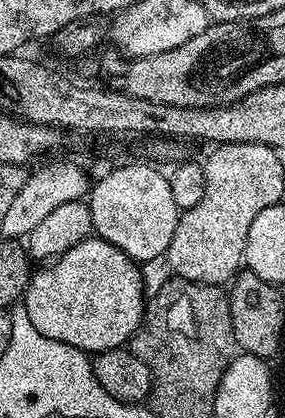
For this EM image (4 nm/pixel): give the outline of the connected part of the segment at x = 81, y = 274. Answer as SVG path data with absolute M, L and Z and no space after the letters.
M97 237L80 241L68 249L68 253L47 262L43 271L35 270L26 287L24 306L32 325L44 337L52 337L64 345L72 345L87 353L97 353L126 347L142 323L142 312L146 310L147 296L142 296L143 268L124 254L116 245Z

